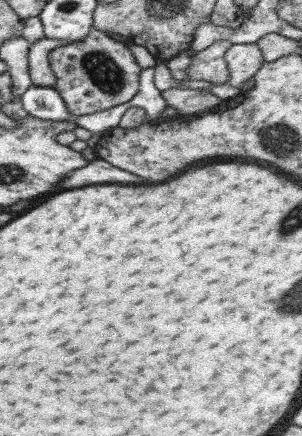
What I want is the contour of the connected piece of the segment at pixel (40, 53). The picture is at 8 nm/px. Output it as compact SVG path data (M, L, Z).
M42 36L42 38L29 45L27 67L32 85L50 88L56 87L56 79L50 69L50 64L48 64L48 53L52 49L56 49L56 47L70 44L70 40L55 40Z

